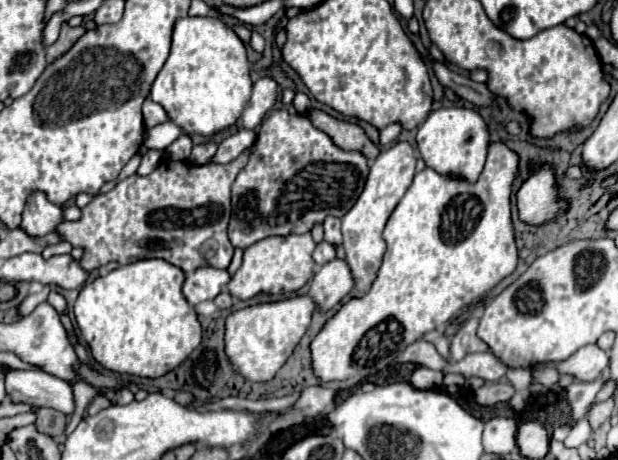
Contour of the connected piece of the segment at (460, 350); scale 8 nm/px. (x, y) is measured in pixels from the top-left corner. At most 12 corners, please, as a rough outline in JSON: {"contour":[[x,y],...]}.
{"contour":[[472,315],[450,339],[450,357],[488,351],[478,339],[478,317]]}

